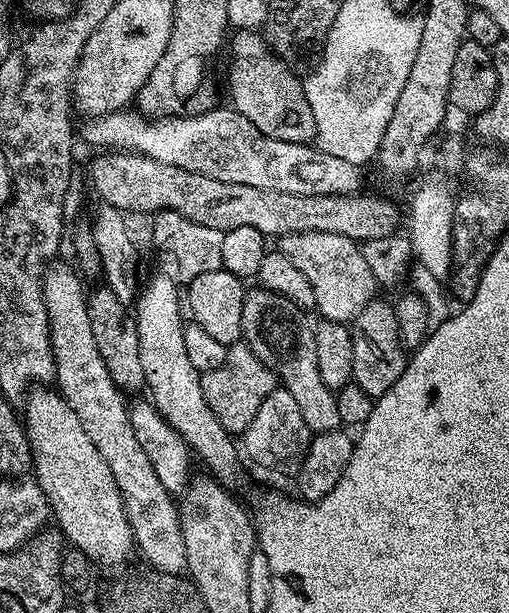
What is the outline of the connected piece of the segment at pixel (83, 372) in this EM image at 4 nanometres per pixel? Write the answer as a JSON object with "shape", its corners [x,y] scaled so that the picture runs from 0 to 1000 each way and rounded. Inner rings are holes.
{"shape":[[[104,427],[86,444],[86,496],[110,597],[108,630],[138,667],[153,674],[153,687],[161,687],[161,700],[169,700],[177,719],[185,719],[185,732],[200,739],[200,752],[216,759],[216,772],[224,772],[224,785],[240,804],[248,843],[255,850],[273,904],[275,899],[283,904],[301,933],[340,941],[360,940],[367,933],[369,917],[365,883],[358,883],[356,829],[326,791],[310,785],[310,772],[271,723],[263,693],[255,693],[253,659],[244,657],[246,646],[216,615],[216,602],[208,602],[208,589],[200,589],[193,576],[185,542],[177,538],[167,457],[139,427],[118,427]]]}

